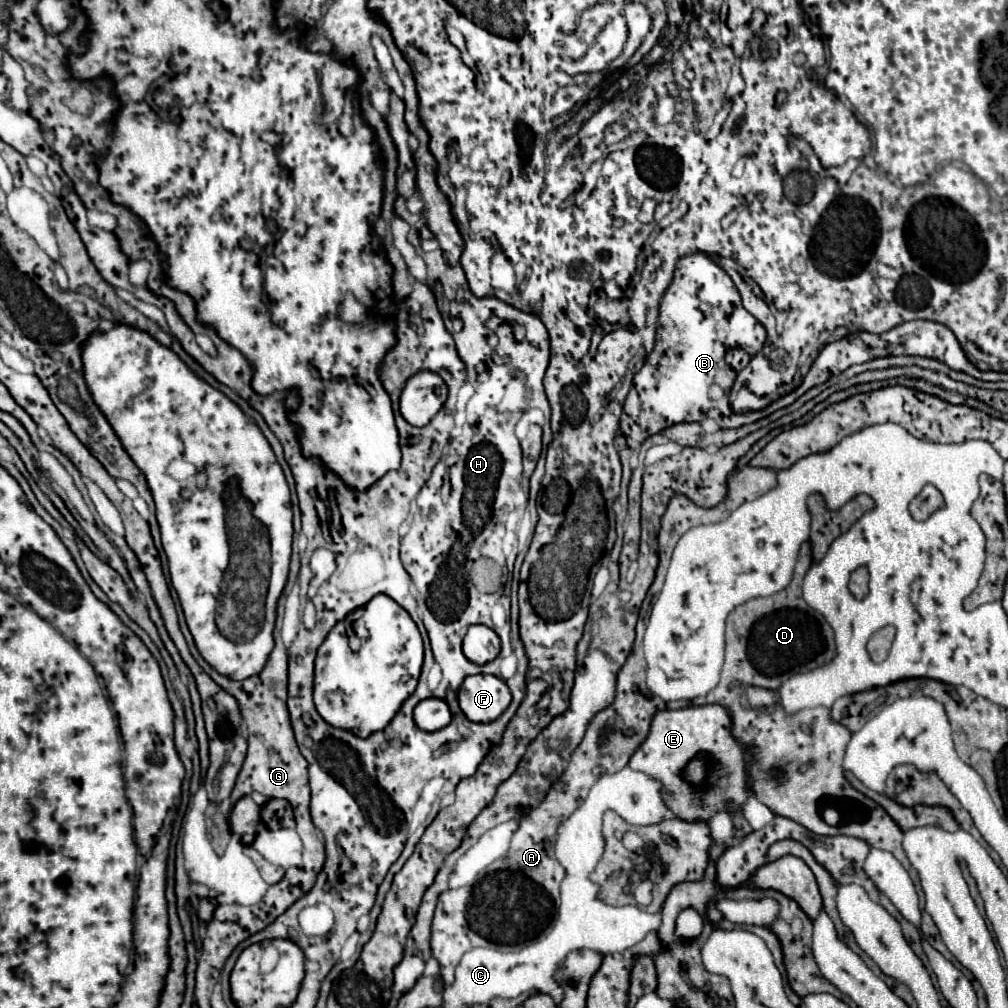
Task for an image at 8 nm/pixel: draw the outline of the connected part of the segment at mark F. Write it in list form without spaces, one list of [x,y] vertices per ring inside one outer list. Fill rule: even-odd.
[[[470,675],[458,693],[460,709],[474,723],[498,719],[510,705],[510,699],[508,685],[494,675]]]

